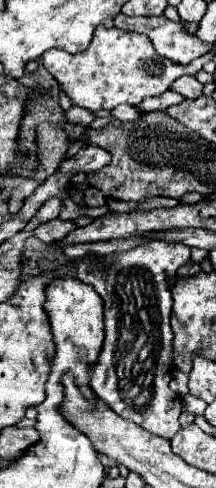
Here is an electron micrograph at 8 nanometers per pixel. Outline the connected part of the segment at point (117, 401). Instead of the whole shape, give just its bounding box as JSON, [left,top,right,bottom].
[77,239,191,439]

